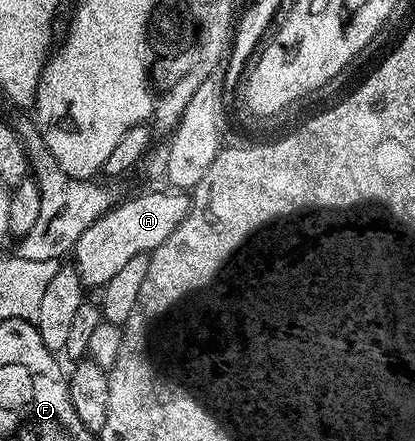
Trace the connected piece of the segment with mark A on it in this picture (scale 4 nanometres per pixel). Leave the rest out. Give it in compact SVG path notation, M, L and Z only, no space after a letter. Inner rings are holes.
M177 189L164 190L145 191L122 203L120 200L110 207L106 215L99 217L99 221L92 223L83 237L79 237L71 252L71 263L86 288L104 287L111 277L115 277L115 273L119 273L119 269L123 269L123 265L127 265L127 261L131 261L131 257L149 255L163 245L175 229L179 229L189 212L190 196Z

